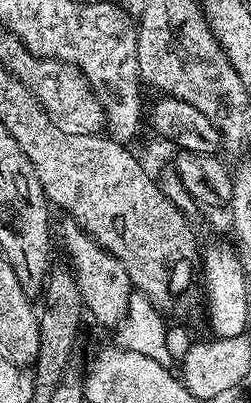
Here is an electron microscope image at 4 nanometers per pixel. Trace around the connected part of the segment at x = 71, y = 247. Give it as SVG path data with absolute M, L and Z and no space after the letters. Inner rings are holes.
M65 219L61 225L61 245L69 256L71 272L77 288L82 295L82 303L88 316L94 317L101 325L120 326L128 313L129 301L135 296L135 290L123 263L109 254L97 240L85 232L76 221Z

